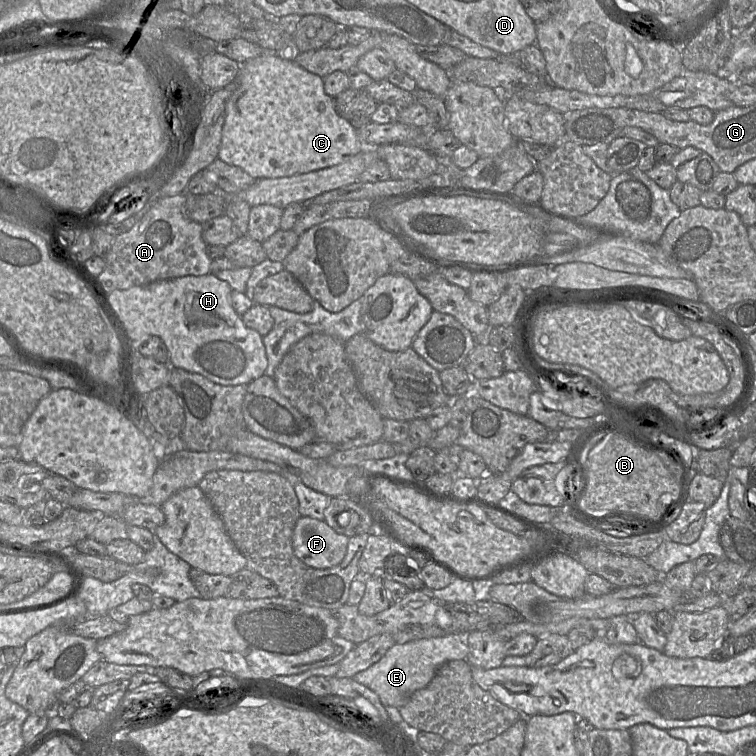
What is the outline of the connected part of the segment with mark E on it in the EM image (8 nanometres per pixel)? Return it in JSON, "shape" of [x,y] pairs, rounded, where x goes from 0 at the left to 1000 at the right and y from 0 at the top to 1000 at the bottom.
{"shape":[[[604,836],[583,843],[522,852],[500,876],[470,892],[466,897],[495,914],[508,934],[529,937],[538,930],[549,914],[562,910],[570,902],[582,881],[598,873],[615,873],[619,861],[614,840]]]}

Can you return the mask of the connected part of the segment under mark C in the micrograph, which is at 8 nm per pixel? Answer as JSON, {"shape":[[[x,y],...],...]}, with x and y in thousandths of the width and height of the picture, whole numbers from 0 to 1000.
{"shape":[[[348,69],[319,85],[313,116],[299,138],[288,202],[294,213],[317,221],[339,237],[373,235],[444,220],[481,196],[474,173],[444,148],[443,130],[430,123],[427,103],[361,69]]]}

